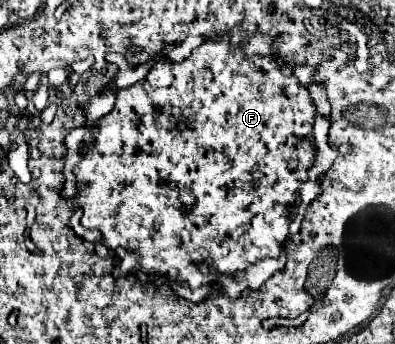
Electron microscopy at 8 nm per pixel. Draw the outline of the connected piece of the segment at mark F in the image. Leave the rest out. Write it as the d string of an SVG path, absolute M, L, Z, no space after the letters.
M224 36L224 38L220 38L220 40L208 40L208 42L204 42L202 46L198 46L198 48L190 54L190 58L186 58L186 60L180 62L180 64L172 64L168 58L162 56L162 58L156 60L156 64L154 64L152 70L148 72L146 80L134 84L132 88L118 90L114 110L100 122L100 130L98 130L98 134L96 134L94 148L90 148L90 150L86 152L86 158L74 168L74 174L76 174L76 180L78 180L76 186L78 186L78 192L80 192L78 198L76 198L76 202L78 202L78 206L84 210L84 216L82 216L80 222L82 222L86 228L98 228L98 230L102 232L102 240L104 240L104 244L106 244L108 248L116 250L118 246L124 246L124 248L130 250L130 252L138 252L138 254L142 256L142 268L134 268L136 274L138 274L138 270L144 270L146 274L158 274L158 276L164 276L164 278L170 278L170 280L186 280L186 282L190 284L190 288L198 288L200 284L218 282L218 280L214 278L214 272L236 274L238 270L246 270L250 264L262 260L264 256L278 256L278 254L280 254L280 244L288 238L288 226L290 226L290 222L294 220L294 214L296 214L298 188L300 188L300 184L308 178L308 176L306 176L306 170L312 166L312 152L314 152L314 148L312 148L312 144L310 144L310 138L312 138L312 118L314 118L314 114L316 114L316 108L314 108L314 104L312 104L312 100L310 100L310 94L308 94L308 90L306 90L304 86L300 86L300 84L296 82L292 70L288 70L284 64L280 66L276 60L272 60L272 56L250 58L250 60L244 58L240 50L230 50L230 46L228 46L228 36Z

